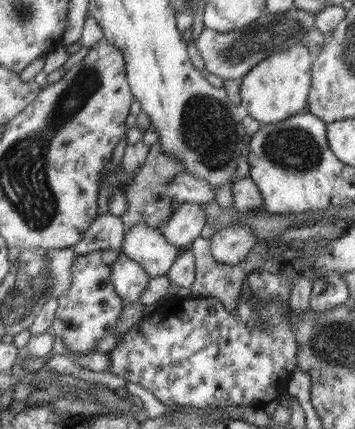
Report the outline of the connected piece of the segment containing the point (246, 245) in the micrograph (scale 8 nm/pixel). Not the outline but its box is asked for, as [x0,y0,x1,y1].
[211,225,260,265]

